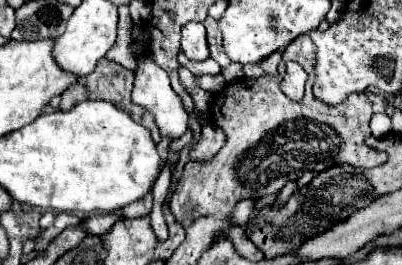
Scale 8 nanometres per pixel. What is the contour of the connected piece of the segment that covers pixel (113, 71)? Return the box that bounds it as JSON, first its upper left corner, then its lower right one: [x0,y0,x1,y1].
[60,58,162,144]

